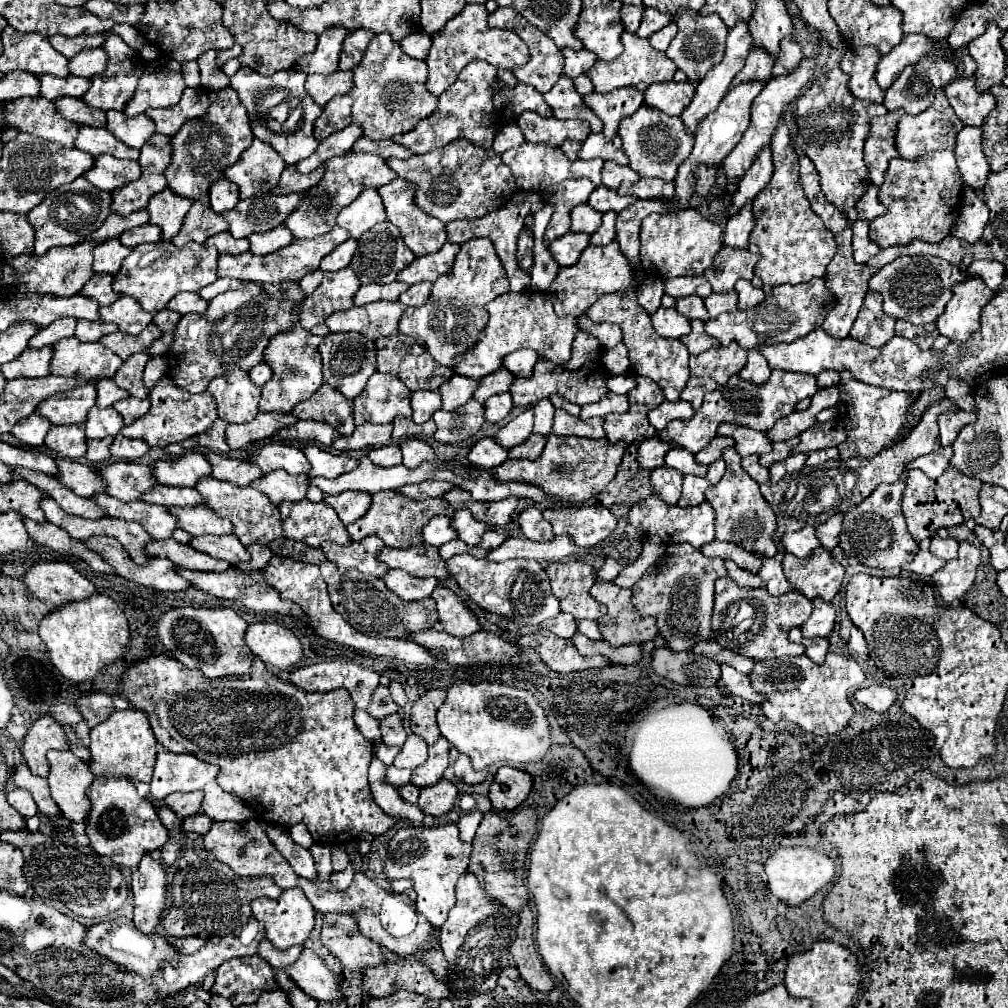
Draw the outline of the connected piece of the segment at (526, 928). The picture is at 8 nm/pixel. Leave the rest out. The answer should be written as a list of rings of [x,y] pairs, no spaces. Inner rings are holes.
[[[524,907],[520,911],[520,925],[518,925],[518,937],[512,943],[510,951],[514,955],[514,963],[522,975],[522,979],[534,989],[548,993],[554,989],[554,981],[536,949],[534,937],[534,913],[530,907]]]

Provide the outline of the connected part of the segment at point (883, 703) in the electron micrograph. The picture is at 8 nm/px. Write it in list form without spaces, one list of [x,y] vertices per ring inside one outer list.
[[[868,685],[864,689],[858,689],[854,693],[854,701],[858,701],[860,705],[876,711],[876,713],[884,713],[888,711],[888,707],[894,703],[896,693],[890,687],[882,687],[882,685]]]

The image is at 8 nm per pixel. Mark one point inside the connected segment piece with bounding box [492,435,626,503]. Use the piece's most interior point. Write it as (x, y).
(573, 469)

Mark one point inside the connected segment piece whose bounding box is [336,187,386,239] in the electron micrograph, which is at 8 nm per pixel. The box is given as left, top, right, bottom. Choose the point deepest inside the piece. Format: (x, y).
(367, 210)

